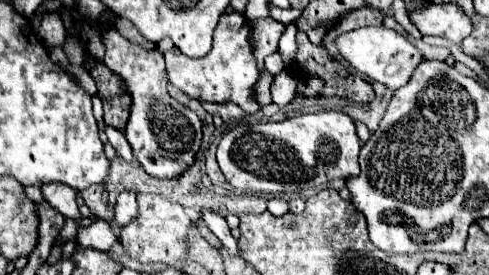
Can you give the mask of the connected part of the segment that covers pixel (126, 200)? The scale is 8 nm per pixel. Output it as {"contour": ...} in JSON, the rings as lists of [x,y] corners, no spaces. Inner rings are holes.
{"contour":[[[121,192],[117,196],[115,202],[115,216],[113,216],[113,226],[125,226],[127,222],[131,222],[131,218],[135,218],[137,214],[137,194],[135,192]]]}

